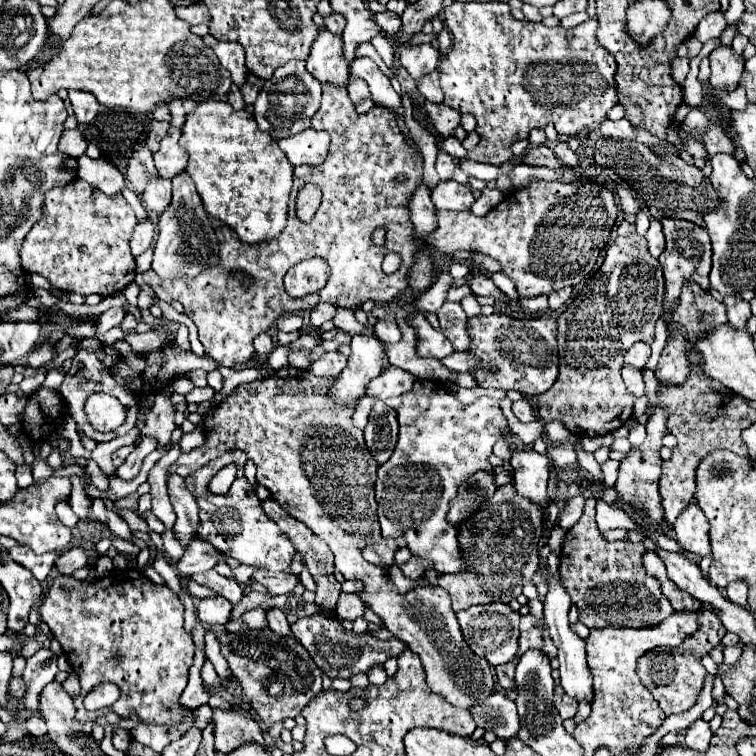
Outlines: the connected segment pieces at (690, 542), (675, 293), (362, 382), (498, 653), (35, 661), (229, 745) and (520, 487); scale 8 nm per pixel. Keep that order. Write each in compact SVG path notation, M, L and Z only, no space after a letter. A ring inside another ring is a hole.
M697 504L685 506L681 518L677 518L677 522L673 524L673 530L675 530L675 540L683 550L695 552L699 556L711 552L709 522Z
M663 218L663 234L667 240L667 246L663 250L663 254L659 256L663 274L665 274L665 300L663 300L663 308L669 310L671 304L679 298L681 286L685 280L693 280L697 282L701 288L709 290L709 270L711 270L711 242L709 242L709 234L705 228L693 224L693 222L685 222L685 220L675 220L675 218Z
M353 336L347 366L337 374L329 398L341 406L355 406L367 390L371 378L377 378L387 366L387 356L377 338Z
M491 602L483 606L471 606L469 610L459 610L457 620L463 632L467 646L473 654L485 658L491 666L499 666L509 662L517 654L517 638L519 638L519 612L513 612L509 604Z
M41 648L39 652L27 658L27 666L23 670L27 692L21 698L25 710L29 710L31 714L39 712L39 694L49 682L53 682L57 672L57 658L47 648Z
M231 706L229 710L213 708L213 716L209 724L213 726L215 748L223 754L227 754L235 746L245 744L249 740L255 740L255 742L261 740L263 744L267 744L267 740L263 740L263 732L259 724L241 708L235 708L235 706Z
M513 450L511 466L515 470L513 486L515 486L517 494L529 498L531 502L537 502L537 506L541 506L541 508L545 508L545 512L549 512L547 510L547 506L549 506L549 458L537 454L535 450L529 450L529 452L515 452Z

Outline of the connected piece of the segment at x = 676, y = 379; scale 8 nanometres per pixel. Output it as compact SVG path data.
M669 328L667 346L659 358L659 366L655 370L655 376L663 384L681 384L687 374L689 374L689 364L685 358L683 336L675 334L673 328Z

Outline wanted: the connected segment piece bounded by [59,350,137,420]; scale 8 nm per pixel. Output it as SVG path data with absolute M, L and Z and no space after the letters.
M79 350L75 354L73 366L65 374L65 380L63 380L59 392L67 400L69 414L73 420L77 420L79 416L85 418L83 404L85 404L87 396L93 392L107 392L107 394L115 394L115 398L137 400L129 392L121 390L121 386L109 376L107 368L97 360L97 356L87 350Z

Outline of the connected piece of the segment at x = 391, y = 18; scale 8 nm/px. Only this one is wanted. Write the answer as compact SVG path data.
M377 12L375 14L375 22L383 30L387 30L387 32L393 32L393 30L397 30L401 26L401 18L395 16L395 14L391 14L391 12Z

